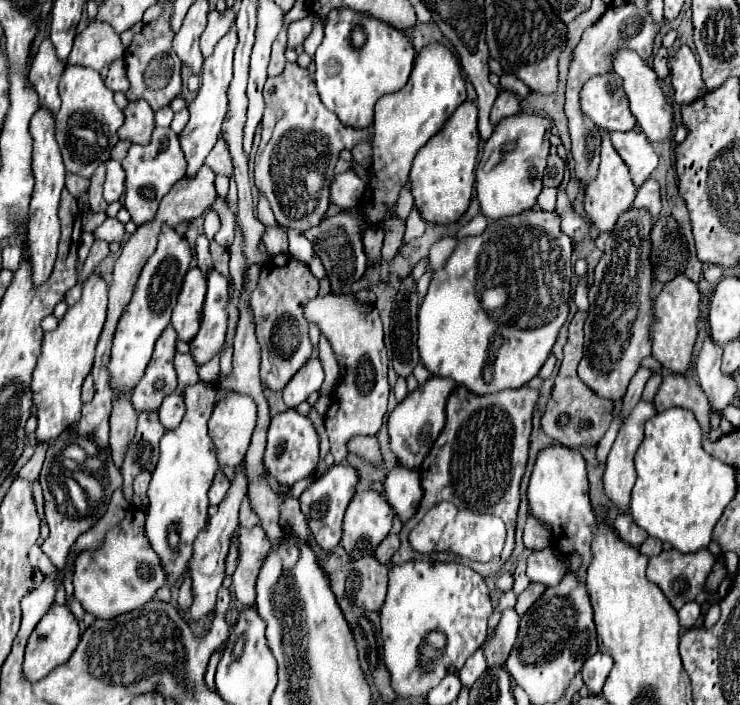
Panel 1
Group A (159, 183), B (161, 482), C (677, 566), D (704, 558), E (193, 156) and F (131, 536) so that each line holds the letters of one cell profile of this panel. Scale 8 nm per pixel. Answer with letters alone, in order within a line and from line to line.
A
B
C D
E
F

